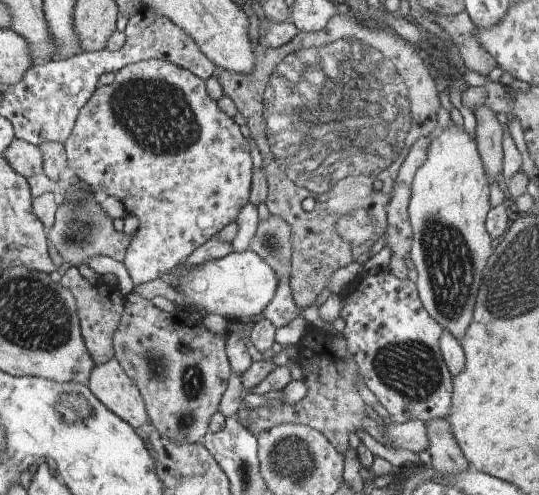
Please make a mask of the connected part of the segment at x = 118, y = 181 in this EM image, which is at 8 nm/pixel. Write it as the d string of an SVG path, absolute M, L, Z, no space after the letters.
M149 59L124 66L124 68L118 70L115 73L114 82L110 85L97 87L90 100L82 106L76 118L74 128L72 128L72 133L63 145L68 167L76 173L76 176L85 186L89 186L94 192L102 190L108 197L116 197L119 201L123 202L126 212L138 219L138 232L132 238L123 261L135 285L167 276L179 264L186 261L186 258L189 258L190 254L194 253L194 250L208 243L213 237L221 233L226 226L237 221L238 214L249 204L249 195L252 193L254 166L252 166L252 156L250 156L248 140L242 136L240 126L230 116L226 116L218 108L218 104L210 98L210 94L206 90L206 82L197 75L194 75L192 71L170 63L168 60Z

